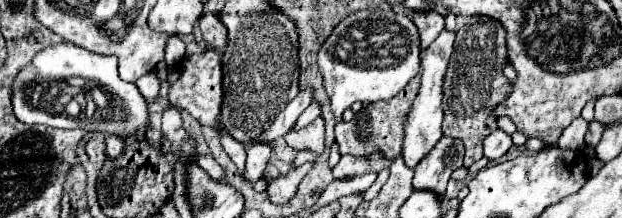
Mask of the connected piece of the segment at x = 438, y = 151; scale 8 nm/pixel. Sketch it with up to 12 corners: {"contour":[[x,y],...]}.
{"contour":[[443,136],[415,166],[413,186],[443,196],[465,146]]}

